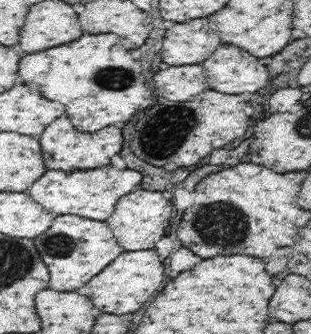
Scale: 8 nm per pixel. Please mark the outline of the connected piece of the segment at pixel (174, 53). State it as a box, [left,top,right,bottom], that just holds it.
[160,17,221,66]

